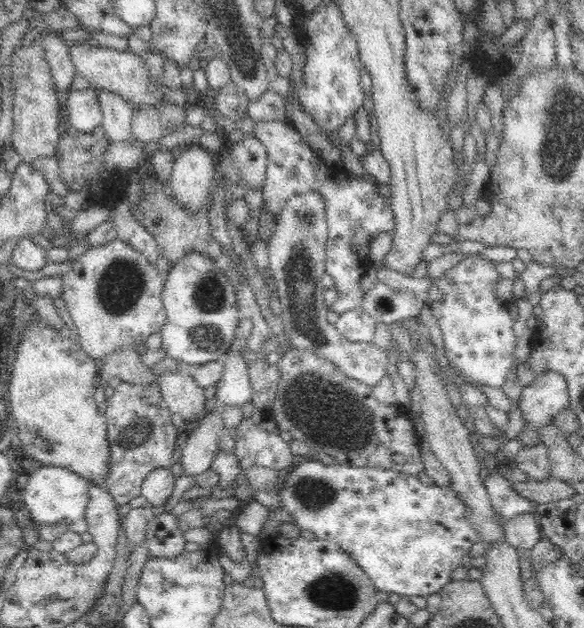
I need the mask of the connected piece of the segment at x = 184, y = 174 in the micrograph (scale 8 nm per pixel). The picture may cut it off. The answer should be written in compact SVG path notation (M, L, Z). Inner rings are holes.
M196 143L188 145L175 160L170 187L174 198L188 213L209 206L209 188L216 171L216 157Z

